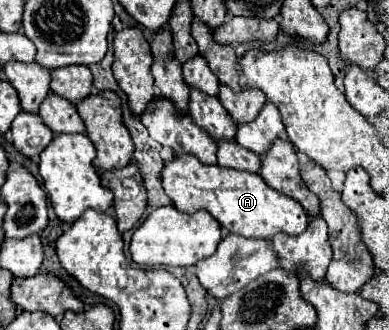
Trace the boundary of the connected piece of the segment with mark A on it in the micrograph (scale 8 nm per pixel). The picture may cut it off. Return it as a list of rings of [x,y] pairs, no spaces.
[[[175,156],[165,164],[163,188],[171,198],[173,206],[181,212],[207,210],[223,228],[233,234],[251,238],[273,238],[277,232],[299,234],[307,226],[307,214],[297,200],[275,192],[259,174],[255,172],[235,172],[235,168],[219,168],[219,164],[203,164],[195,156]]]

